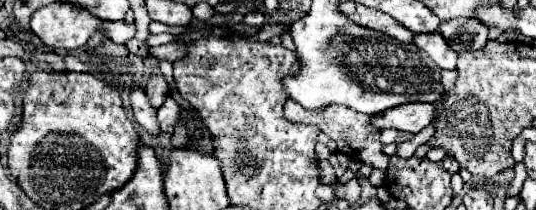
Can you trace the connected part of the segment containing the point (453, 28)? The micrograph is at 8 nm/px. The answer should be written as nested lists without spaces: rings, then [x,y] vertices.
[[[456,18],[440,24],[440,32],[454,52],[482,50],[488,42],[488,28],[474,18]]]

